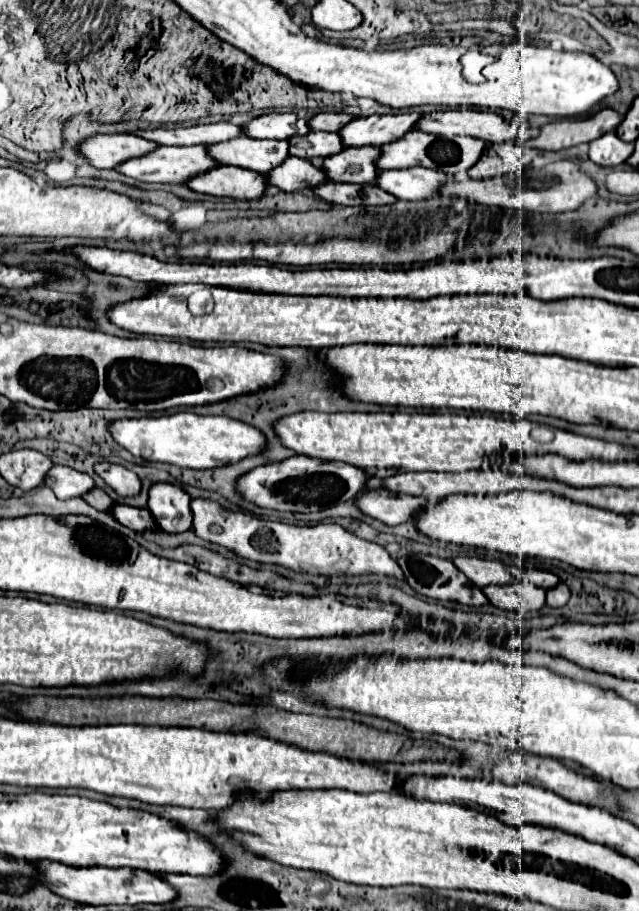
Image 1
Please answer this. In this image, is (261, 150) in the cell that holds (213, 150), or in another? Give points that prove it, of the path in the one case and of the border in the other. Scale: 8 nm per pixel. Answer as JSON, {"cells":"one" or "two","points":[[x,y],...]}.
{"cells":"one","points":[[238,145]]}

